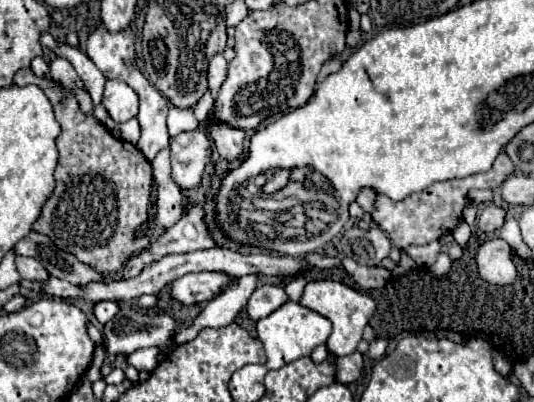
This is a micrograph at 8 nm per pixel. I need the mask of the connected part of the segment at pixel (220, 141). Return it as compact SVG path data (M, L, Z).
M211 124L211 138L215 142L217 152L227 162L233 162L243 154L243 140L245 140L243 130L235 130L223 124Z

